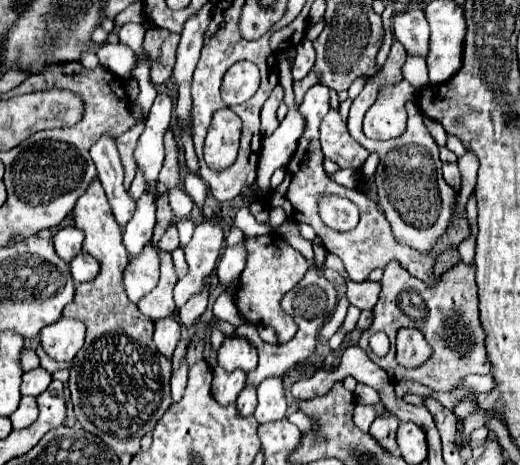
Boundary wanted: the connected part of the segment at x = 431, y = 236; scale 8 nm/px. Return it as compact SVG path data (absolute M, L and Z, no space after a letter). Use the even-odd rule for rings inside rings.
M394 40L382 72L372 82L368 82L362 88L362 92L356 96L356 100L352 102L352 108L348 114L348 130L350 130L352 138L358 140L368 152L374 152L380 156L378 172L374 174L378 206L384 212L386 220L390 222L390 228L392 228L396 242L426 254L432 250L432 246L444 234L444 228L448 226L450 204L454 202L456 192L442 178L442 162L438 158L438 146L424 126L422 112L416 108L413 101L408 101L405 104L405 108L408 110L408 128L402 136L398 136L394 140L386 140L386 142L370 140L362 132L362 118L368 112L368 108L376 102L378 86L382 86L384 82L402 80L400 68L404 64L404 56L406 56L404 46L398 40Z

